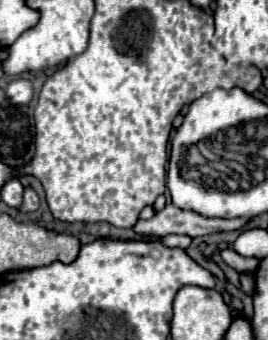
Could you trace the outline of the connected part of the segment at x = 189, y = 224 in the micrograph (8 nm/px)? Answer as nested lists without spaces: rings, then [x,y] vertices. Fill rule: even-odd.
[[[168,203],[152,219],[148,219],[148,221],[138,219],[138,223],[132,229],[134,229],[134,233],[150,237],[150,239],[160,239],[170,233],[188,235],[188,237],[196,239],[196,237],[212,235],[212,233],[220,233],[220,231],[242,229],[248,223],[250,223],[250,219],[238,219],[238,217],[236,219],[208,219],[194,211],[178,209],[176,205]]]

